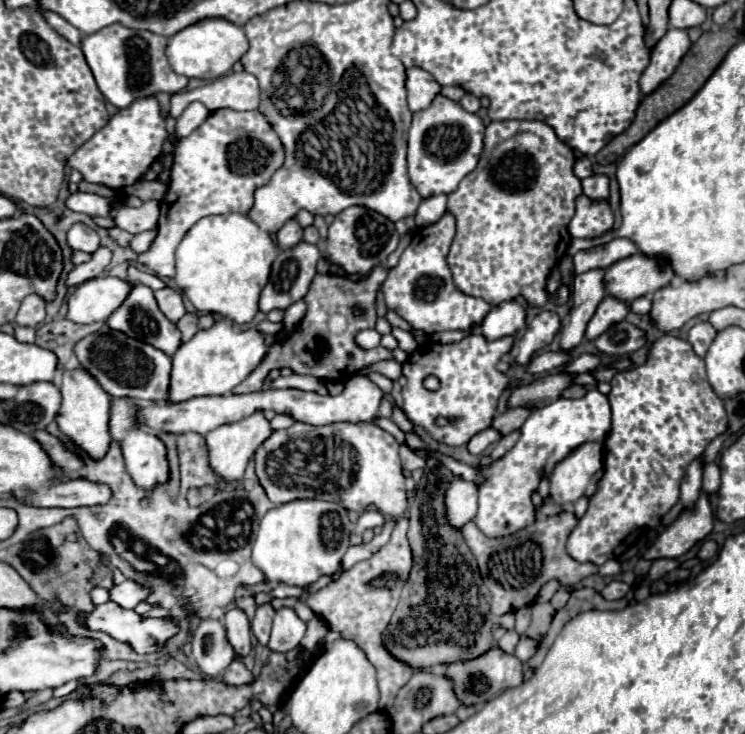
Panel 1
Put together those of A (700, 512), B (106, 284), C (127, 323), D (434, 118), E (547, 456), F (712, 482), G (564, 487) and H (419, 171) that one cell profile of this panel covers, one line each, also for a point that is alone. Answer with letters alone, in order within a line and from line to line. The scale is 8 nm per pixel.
A
B
C
D H
E
F
G

